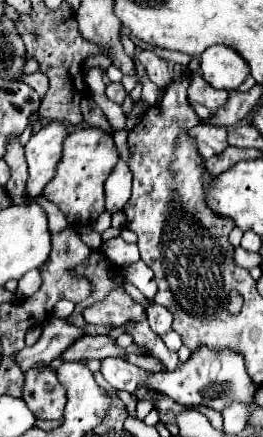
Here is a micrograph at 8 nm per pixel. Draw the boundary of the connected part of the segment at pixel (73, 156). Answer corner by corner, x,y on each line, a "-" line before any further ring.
83,127
71,131
63,141
63,157
55,169
53,181
47,183
43,195
53,201
69,219
73,227
93,225
97,217
105,211
103,183
117,163
117,147
113,137
95,127

